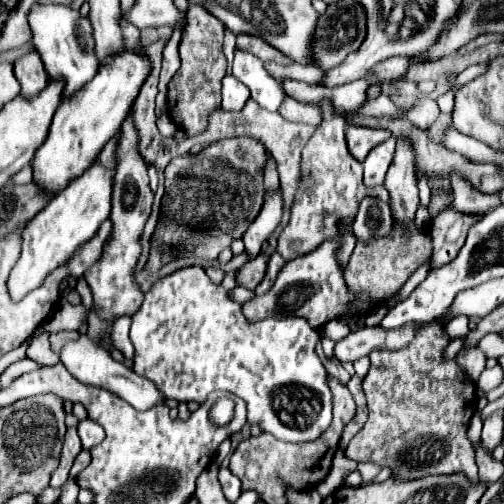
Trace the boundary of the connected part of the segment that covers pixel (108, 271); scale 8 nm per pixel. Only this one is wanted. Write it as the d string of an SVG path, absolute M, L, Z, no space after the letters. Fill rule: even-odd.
M131 114L121 126L121 140L119 140L119 150L117 150L117 176L113 184L113 210L111 210L111 224L113 230L103 246L101 258L91 264L83 278L87 286L91 288L93 294L93 306L97 314L105 322L115 322L119 316L133 316L141 304L143 304L143 292L139 284L135 282L135 266L141 256L141 236L145 222L151 214L153 206L153 192L149 188L149 178L147 178L147 166L143 158L137 152L137 134L135 126L131 122Z

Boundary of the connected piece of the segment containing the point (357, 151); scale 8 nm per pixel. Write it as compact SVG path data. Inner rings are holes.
M347 126L347 144L349 152L357 160L365 160L365 156L381 142L391 138L389 130L377 130L377 128L363 128L363 126Z

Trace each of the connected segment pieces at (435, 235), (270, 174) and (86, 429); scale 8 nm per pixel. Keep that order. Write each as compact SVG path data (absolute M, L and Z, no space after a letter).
M447 208L439 212L439 216L431 224L431 240L433 240L433 258L431 258L431 270L447 264L457 256L461 250L461 244L465 244L467 230L477 224L483 216L477 214L463 214L455 208Z
M269 158L267 168L265 168L265 190L275 190L279 188L279 176L277 176L277 164L273 158Z
M85 418L85 420L79 422L77 432L79 432L79 438L81 438L85 450L91 450L93 446L97 446L103 440L103 436L105 436L103 428L97 422L89 420L89 418Z

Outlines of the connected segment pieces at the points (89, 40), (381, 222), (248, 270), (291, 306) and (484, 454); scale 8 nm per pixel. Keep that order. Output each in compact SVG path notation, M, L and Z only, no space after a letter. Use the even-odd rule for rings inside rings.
M33 4L33 8L29 10L29 28L31 28L31 34L33 34L33 46L41 54L41 60L45 64L47 74L53 76L53 78L63 76L67 80L63 96L71 96L73 92L77 92L77 88L81 88L85 82L89 82L97 74L99 60L95 56L93 28L91 28L89 18L81 16L79 10L75 10L71 6L63 6L63 4Z
M367 196L361 202L361 208L355 216L355 224L353 224L355 236L359 236L359 240L379 238L379 236L385 236L389 228L391 228L389 206L375 196Z
M261 254L257 256L257 260L253 260L253 264L245 264L239 274L241 286L255 290L267 272L267 262L269 262L269 254Z
M327 238L317 250L299 256L297 260L287 262L287 266L281 270L277 282L265 296L257 296L251 302L243 304L245 318L249 322L259 322L269 316L301 316L309 322L313 330L321 330L327 322L341 318L349 312L349 306L359 300L361 304L369 304L367 294L353 294L349 292L343 270L335 258L335 252L339 248L337 238Z
M479 442L475 446L475 462L477 462L477 468L479 468L479 478L481 482L485 484L491 484L493 480L499 480L501 474L503 474L503 464L497 462L487 448L483 448L483 444Z

